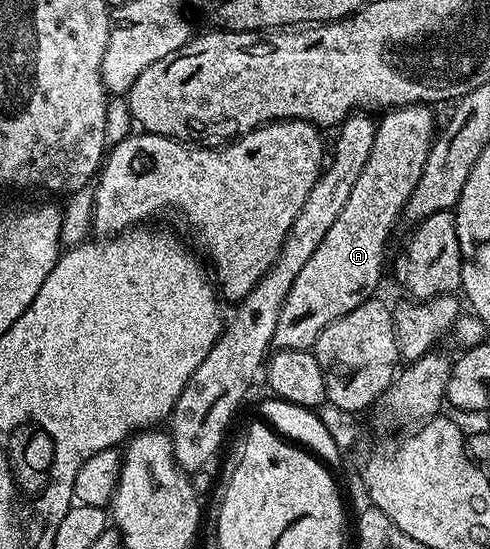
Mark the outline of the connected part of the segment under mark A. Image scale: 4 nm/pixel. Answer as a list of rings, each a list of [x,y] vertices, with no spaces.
[[[407,104],[382,113],[375,130],[369,162],[361,170],[349,202],[337,214],[337,222],[329,226],[329,234],[321,238],[321,246],[313,250],[313,258],[305,262],[301,274],[293,282],[275,331],[276,349],[310,349],[315,339],[337,318],[349,314],[357,306],[376,295],[375,287],[383,276],[383,259],[395,223],[400,223],[403,207],[417,186],[427,165],[429,150],[437,135],[435,116],[426,104]]]

